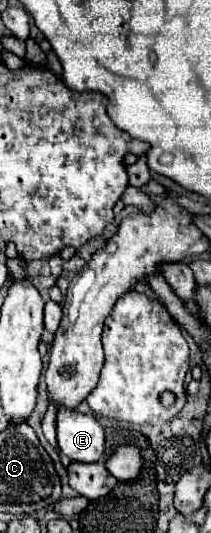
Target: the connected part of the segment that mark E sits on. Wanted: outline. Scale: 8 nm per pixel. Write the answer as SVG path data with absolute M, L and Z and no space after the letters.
M60 408L56 432L60 450L72 462L98 462L104 456L104 428L92 414Z

